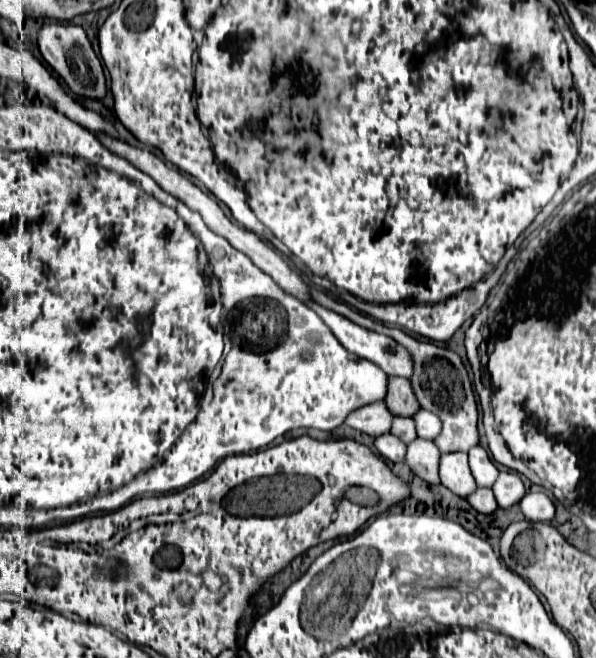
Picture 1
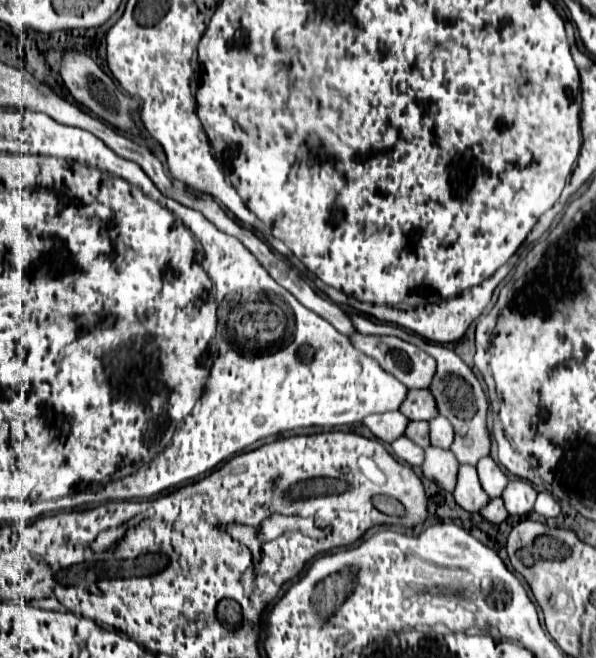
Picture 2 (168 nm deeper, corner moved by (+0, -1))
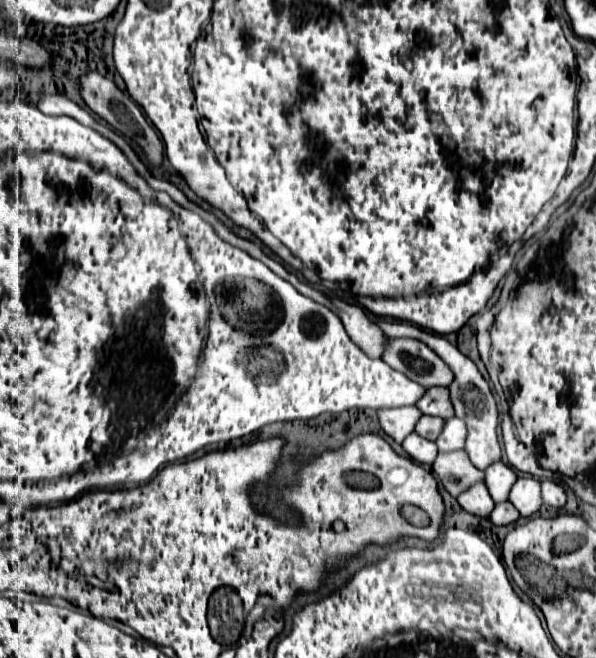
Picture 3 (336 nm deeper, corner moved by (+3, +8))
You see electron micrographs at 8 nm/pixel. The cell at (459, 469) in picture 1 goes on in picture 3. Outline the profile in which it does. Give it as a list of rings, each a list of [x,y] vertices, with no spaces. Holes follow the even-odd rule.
[[[473,484],[469,490],[465,490],[463,494],[459,494],[457,502],[461,504],[463,510],[467,510],[469,514],[475,514],[479,518],[489,518],[489,514],[493,512],[493,498],[487,492],[485,484]]]

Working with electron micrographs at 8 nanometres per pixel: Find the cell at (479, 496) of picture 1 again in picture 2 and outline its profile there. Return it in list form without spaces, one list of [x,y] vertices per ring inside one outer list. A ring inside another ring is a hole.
[[[490,499],[490,501],[484,505],[484,509],[480,511],[480,515],[482,515],[484,519],[492,521],[492,523],[502,523],[502,521],[508,517],[508,511],[506,511],[502,499]]]

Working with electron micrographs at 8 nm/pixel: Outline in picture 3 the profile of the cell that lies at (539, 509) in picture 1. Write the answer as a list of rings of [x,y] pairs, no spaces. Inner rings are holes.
[[[543,480],[541,488],[543,488],[543,502],[545,504],[555,506],[555,508],[563,508],[565,506],[567,494],[565,494],[565,490],[563,490],[561,484],[557,484],[553,480]]]

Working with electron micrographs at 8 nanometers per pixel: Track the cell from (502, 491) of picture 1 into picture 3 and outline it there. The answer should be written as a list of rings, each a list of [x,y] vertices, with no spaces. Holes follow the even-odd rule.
[[[519,478],[509,494],[509,502],[525,516],[533,516],[539,512],[541,500],[541,482],[537,478]]]

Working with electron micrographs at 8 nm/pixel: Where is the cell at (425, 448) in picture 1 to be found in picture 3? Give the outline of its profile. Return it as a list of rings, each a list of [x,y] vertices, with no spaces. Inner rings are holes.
[[[459,450],[459,452],[441,452],[433,464],[433,472],[445,486],[445,490],[457,498],[457,494],[465,492],[473,482],[483,482],[485,474],[477,470],[471,462],[469,456]]]

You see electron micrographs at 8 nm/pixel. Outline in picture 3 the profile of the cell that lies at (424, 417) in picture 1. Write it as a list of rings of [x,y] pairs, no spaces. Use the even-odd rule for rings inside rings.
[[[457,416],[447,420],[443,434],[437,438],[439,452],[453,452],[453,450],[463,450],[465,446],[465,422],[461,422]]]

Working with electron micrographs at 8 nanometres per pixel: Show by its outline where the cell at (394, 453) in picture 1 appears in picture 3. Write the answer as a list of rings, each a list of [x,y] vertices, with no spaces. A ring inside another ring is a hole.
[[[409,434],[403,442],[403,448],[407,450],[407,454],[415,460],[415,462],[421,462],[421,464],[433,464],[439,450],[437,450],[437,444],[427,440],[427,438],[421,438],[419,434]]]

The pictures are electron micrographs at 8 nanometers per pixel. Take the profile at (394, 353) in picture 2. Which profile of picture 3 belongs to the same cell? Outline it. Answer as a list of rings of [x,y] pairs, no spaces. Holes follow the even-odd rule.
[[[389,338],[383,360],[425,388],[449,386],[453,382],[449,366],[419,340]]]

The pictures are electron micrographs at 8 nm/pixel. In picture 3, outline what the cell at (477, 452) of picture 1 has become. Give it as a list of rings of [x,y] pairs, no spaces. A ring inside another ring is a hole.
[[[495,462],[485,470],[485,484],[495,502],[505,502],[509,498],[509,490],[513,488],[515,480],[517,474],[503,462]]]

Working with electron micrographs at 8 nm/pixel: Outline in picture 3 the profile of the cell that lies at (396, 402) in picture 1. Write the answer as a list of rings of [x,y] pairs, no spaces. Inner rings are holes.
[[[427,388],[425,396],[417,402],[417,408],[421,408],[423,414],[439,416],[439,418],[453,418],[453,404],[449,402],[449,390],[447,388]]]

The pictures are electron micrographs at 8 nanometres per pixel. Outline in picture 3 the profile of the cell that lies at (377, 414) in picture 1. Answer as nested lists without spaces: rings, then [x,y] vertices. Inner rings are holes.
[[[405,406],[405,408],[389,408],[389,410],[379,410],[379,422],[385,434],[389,434],[397,444],[401,444],[413,430],[415,424],[423,412],[417,406]]]

